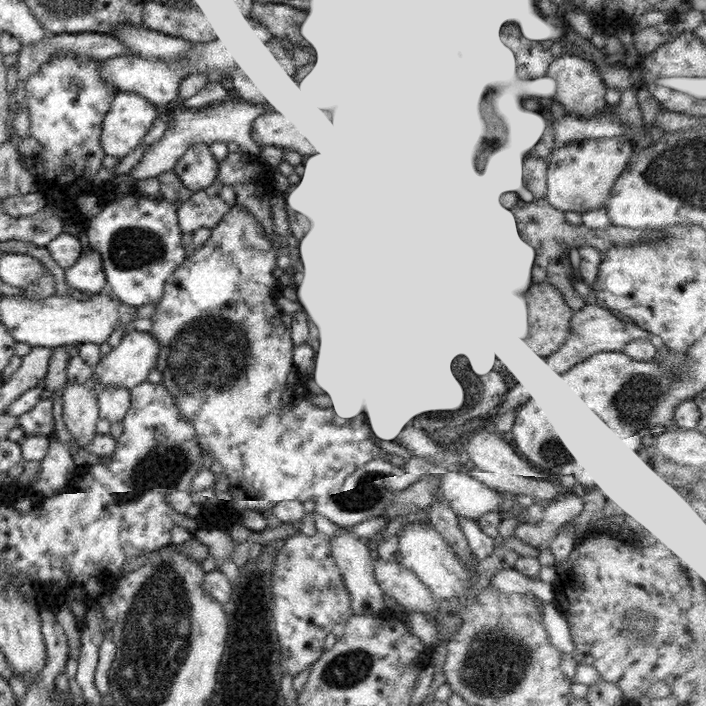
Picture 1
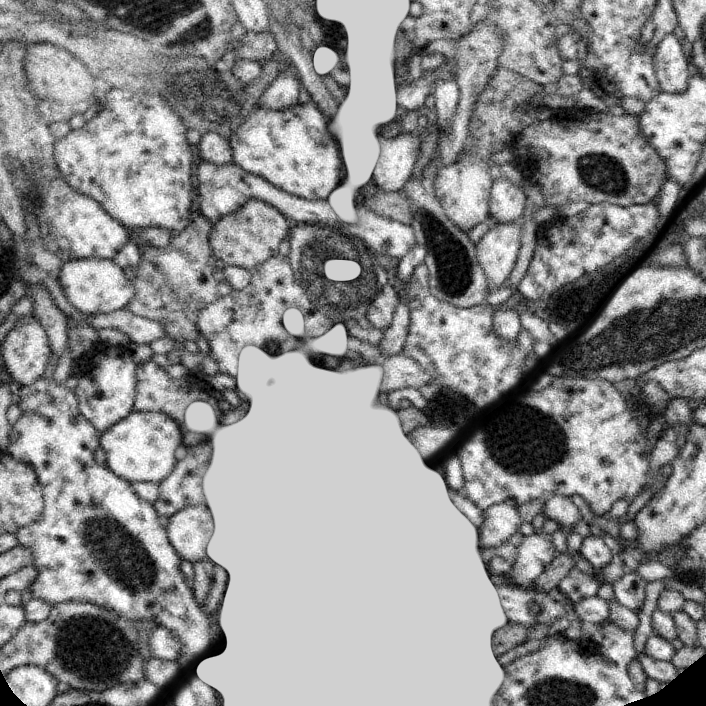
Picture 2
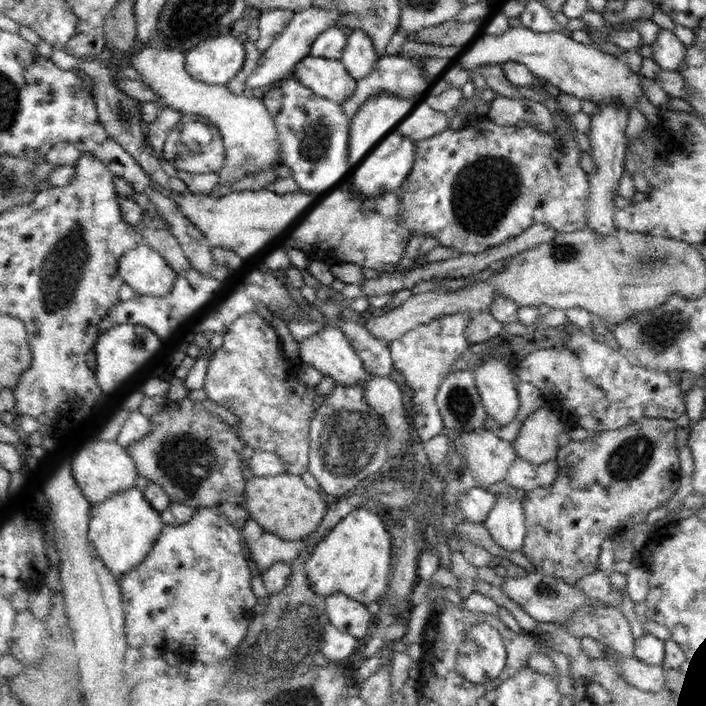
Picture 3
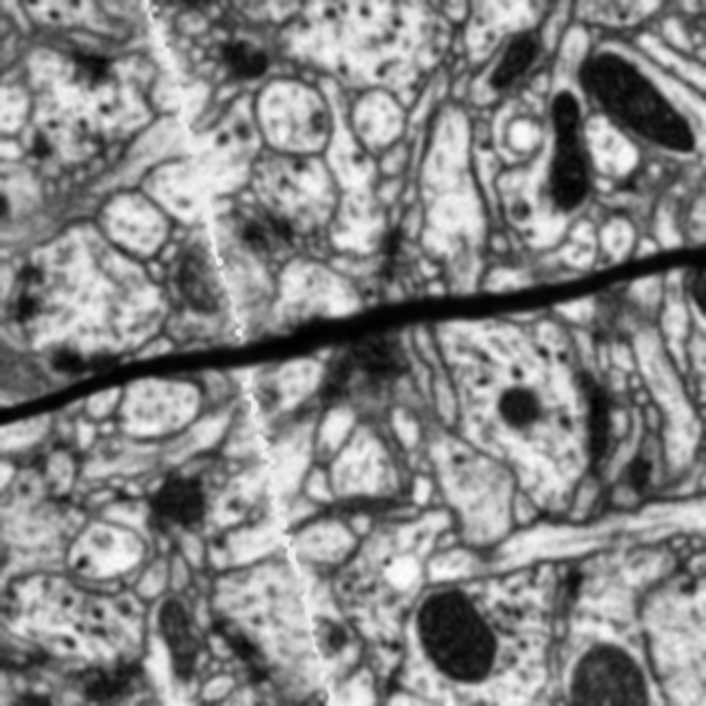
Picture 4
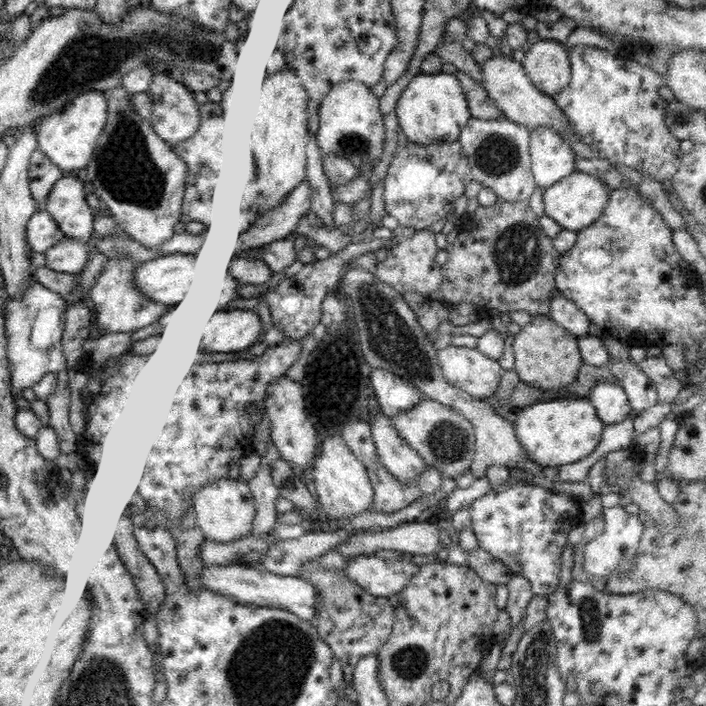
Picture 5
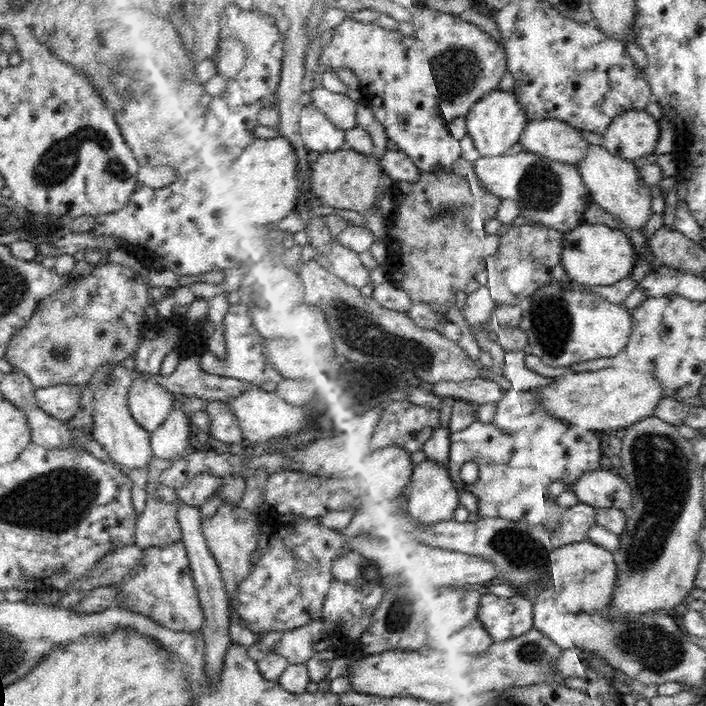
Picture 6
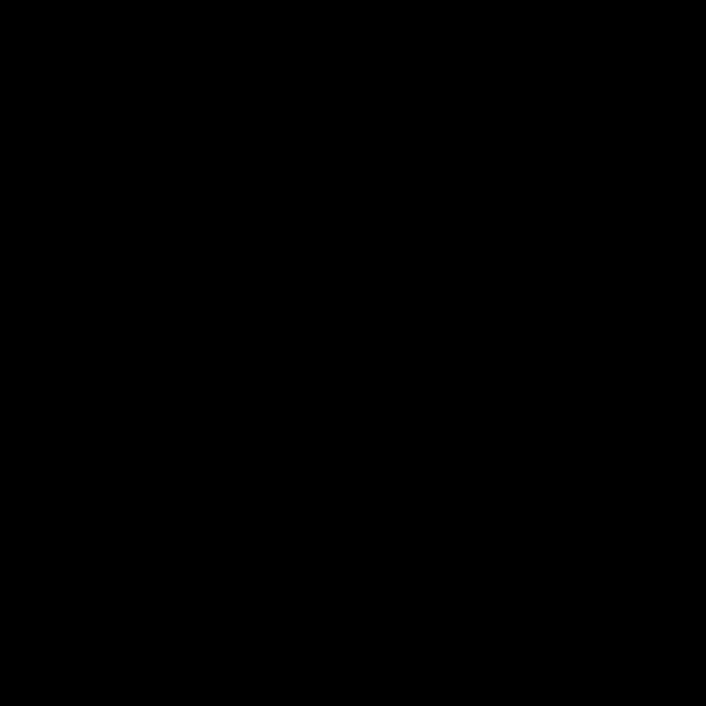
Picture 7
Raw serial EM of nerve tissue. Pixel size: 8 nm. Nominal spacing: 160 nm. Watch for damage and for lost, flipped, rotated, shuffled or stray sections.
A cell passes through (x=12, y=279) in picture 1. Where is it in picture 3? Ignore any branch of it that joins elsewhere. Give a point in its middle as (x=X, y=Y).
(x=360, y=55)

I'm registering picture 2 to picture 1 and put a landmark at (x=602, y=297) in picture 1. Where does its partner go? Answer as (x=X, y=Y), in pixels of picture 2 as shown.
(x=184, y=196)

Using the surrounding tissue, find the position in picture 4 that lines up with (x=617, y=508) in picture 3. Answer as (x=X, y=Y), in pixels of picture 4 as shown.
(x=277, y=653)

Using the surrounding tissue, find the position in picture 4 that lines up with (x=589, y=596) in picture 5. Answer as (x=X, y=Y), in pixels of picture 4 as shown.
(x=125, y=585)

